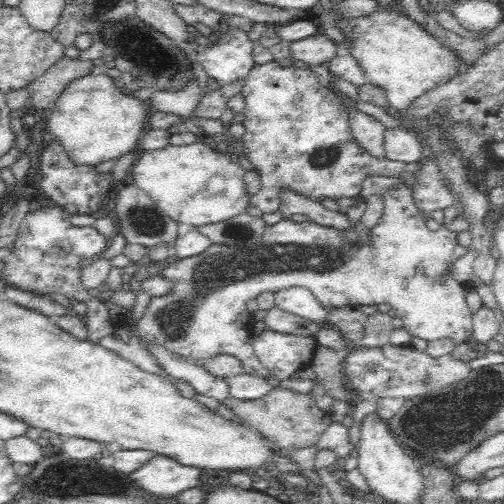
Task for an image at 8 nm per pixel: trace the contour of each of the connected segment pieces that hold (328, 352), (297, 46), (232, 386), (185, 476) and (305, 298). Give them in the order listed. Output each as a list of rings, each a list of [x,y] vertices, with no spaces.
[[[318,344],[309,366],[311,375],[315,378],[314,387],[308,390],[310,393],[306,396],[311,398],[329,396],[354,405],[358,397],[342,383],[340,378],[342,361],[343,353]]]
[[[321,32],[289,43],[291,59],[309,64],[310,67],[329,64],[339,53],[336,43]]]
[[[242,373],[227,379],[229,397],[240,401],[257,400],[269,394],[278,386],[278,379],[272,377],[257,377]]]
[[[156,455],[147,464],[132,472],[130,478],[132,478],[132,483],[136,487],[160,502],[164,498],[174,498],[176,494],[180,494],[186,488],[200,487],[200,474],[202,472],[198,468],[177,464],[174,460],[166,456]]]
[[[295,286],[274,293],[275,306],[302,319],[314,322],[325,328],[329,325],[330,316],[316,297],[304,287]]]

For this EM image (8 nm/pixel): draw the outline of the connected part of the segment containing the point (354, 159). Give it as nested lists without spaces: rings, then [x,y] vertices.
[[[276,61],[255,65],[250,74],[246,77],[246,84],[241,90],[241,95],[245,98],[246,106],[243,110],[244,120],[243,125],[245,126],[246,132],[241,138],[245,148],[245,164],[248,167],[255,169],[261,178],[260,190],[249,198],[249,206],[256,207],[262,213],[272,213],[280,209],[280,188],[289,188],[295,190],[302,196],[306,195],[308,198],[317,200],[318,198],[352,198],[358,194],[361,190],[362,180],[365,176],[374,176],[375,174],[381,176],[394,176],[399,177],[403,180],[408,180],[407,173],[404,171],[405,163],[400,161],[393,161],[388,159],[376,160],[372,159],[366,151],[353,139],[351,126],[349,123],[349,113],[345,108],[345,104],[342,100],[330,89],[329,85],[324,86],[318,81],[318,75],[314,74],[311,70],[300,70],[300,68],[282,68]]]

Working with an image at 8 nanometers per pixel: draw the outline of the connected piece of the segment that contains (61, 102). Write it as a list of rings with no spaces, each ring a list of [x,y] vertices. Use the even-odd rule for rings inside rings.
[[[106,74],[78,77],[68,84],[51,107],[45,123],[52,141],[60,143],[76,166],[94,167],[138,151],[150,110],[144,101],[126,95],[121,84]]]

